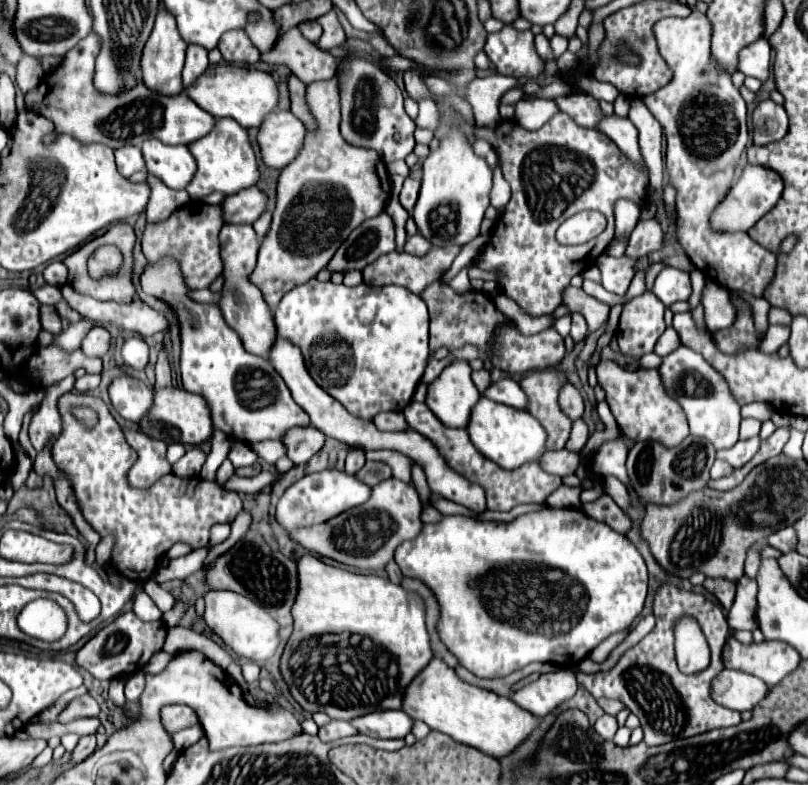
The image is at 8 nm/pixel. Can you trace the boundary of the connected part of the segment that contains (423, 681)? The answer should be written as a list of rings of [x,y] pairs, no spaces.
[[[432,659],[406,687],[400,709],[412,719],[424,721],[430,729],[446,733],[458,743],[476,747],[492,757],[502,757],[514,751],[538,725],[538,719],[512,703],[512,699],[462,681],[454,669],[440,659]]]

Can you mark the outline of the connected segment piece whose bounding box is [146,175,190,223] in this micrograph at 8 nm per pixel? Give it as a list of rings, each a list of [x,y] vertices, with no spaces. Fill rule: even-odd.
[[[148,175],[148,183],[152,189],[150,201],[146,205],[146,221],[148,223],[158,223],[160,219],[172,215],[172,211],[176,207],[182,207],[184,203],[190,201],[190,197],[186,193],[172,191],[162,181],[158,181],[154,175]]]

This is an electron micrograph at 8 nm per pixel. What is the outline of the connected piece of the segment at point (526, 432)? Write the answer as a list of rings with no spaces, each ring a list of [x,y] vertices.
[[[480,397],[476,407],[472,407],[472,423],[468,423],[468,435],[482,455],[504,469],[516,469],[526,461],[538,461],[538,457],[546,451],[546,431],[528,411],[520,411],[484,397]]]

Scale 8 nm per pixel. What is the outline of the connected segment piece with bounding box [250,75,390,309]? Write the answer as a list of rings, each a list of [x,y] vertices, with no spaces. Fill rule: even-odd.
[[[336,75],[328,81],[310,83],[306,87],[306,99],[308,99],[308,107],[312,107],[312,117],[316,119],[316,131],[306,131],[306,139],[304,139],[304,147],[300,149],[300,155],[296,155],[296,159],[280,171],[278,195],[276,195],[276,201],[294,201],[296,207],[300,207],[300,215],[298,213],[296,217],[292,213],[272,215],[270,231],[266,233],[260,245],[262,251],[260,251],[258,265],[250,275],[250,281],[262,291],[264,301],[272,309],[276,309],[284,293],[316,277],[316,273],[328,265],[328,261],[332,259],[340,243],[362,221],[380,215],[390,197],[390,175],[380,155],[376,155],[376,151],[368,151],[366,147],[352,147],[340,135],[340,91],[338,91]],[[290,239],[296,241],[296,251],[290,251],[288,247]]]

